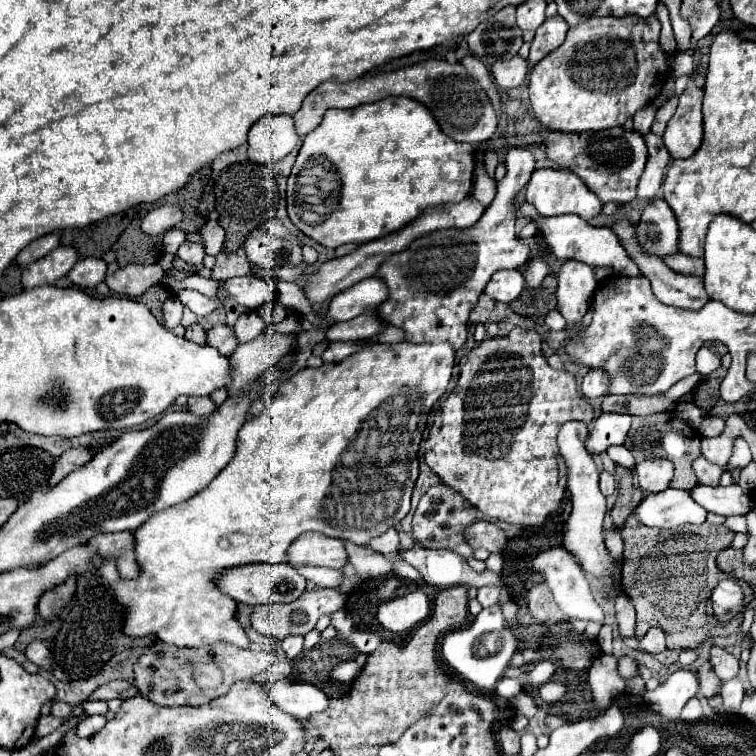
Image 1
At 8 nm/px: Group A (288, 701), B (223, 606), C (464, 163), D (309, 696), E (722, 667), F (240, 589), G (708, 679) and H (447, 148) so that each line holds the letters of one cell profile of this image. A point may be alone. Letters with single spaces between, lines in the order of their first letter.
A D
B
C H
E
F
G

